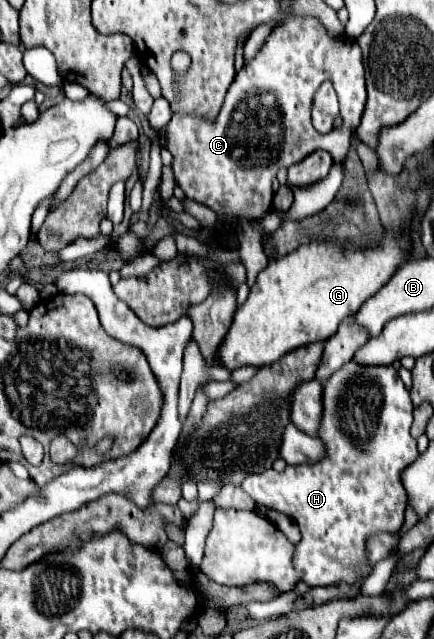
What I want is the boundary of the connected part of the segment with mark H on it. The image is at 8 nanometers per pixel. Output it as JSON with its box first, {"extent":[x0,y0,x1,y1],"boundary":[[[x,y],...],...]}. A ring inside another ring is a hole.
{"extent":[242,362,418,586],"boundary":[[[348,362],[344,368],[340,368],[338,372],[332,374],[332,378],[326,382],[324,386],[324,416],[322,416],[322,428],[320,428],[320,438],[324,440],[324,444],[328,446],[328,454],[326,460],[320,460],[316,464],[302,464],[302,466],[288,466],[284,472],[274,474],[274,470],[264,470],[262,474],[250,474],[246,476],[246,480],[242,482],[242,490],[246,494],[250,494],[258,506],[268,506],[274,508],[286,516],[290,516],[300,532],[302,532],[302,540],[296,544],[294,548],[294,568],[302,574],[302,580],[310,586],[330,586],[330,584],[340,584],[340,582],[348,582],[354,584],[358,580],[364,580],[372,570],[366,564],[364,558],[364,542],[368,538],[368,534],[376,534],[376,532],[398,532],[402,522],[404,522],[404,508],[406,508],[406,492],[400,484],[400,472],[412,464],[418,458],[418,448],[416,448],[416,438],[412,438],[410,434],[410,426],[412,426],[412,400],[408,390],[404,388],[402,380],[396,378],[398,372],[392,366],[358,366],[356,362]]]}

